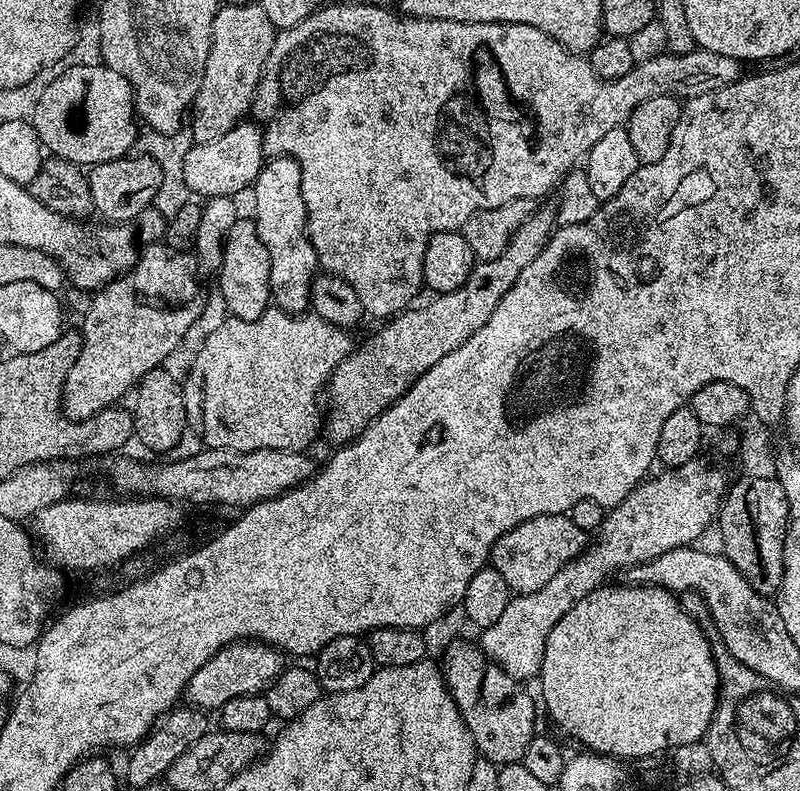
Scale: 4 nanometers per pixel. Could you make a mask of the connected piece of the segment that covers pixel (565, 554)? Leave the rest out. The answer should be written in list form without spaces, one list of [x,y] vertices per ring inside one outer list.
[[[567,514],[539,516],[502,534],[498,542],[494,542],[490,564],[498,570],[498,574],[502,574],[502,578],[506,578],[509,593],[530,594],[542,590],[542,586],[546,586],[546,582],[550,582],[550,578],[554,578],[562,566],[579,556],[589,543],[589,533],[578,530]]]

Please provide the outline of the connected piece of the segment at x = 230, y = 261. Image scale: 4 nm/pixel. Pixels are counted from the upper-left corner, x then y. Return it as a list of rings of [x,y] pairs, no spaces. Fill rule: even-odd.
[[[237,218],[224,239],[224,253],[218,269],[220,296],[228,307],[227,315],[237,320],[257,320],[268,311],[270,290],[270,254],[256,233],[255,219]]]

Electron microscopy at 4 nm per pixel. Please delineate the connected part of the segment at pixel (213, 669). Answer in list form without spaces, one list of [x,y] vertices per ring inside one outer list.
[[[238,640],[234,644],[227,644],[225,648],[218,650],[218,654],[214,654],[214,658],[210,658],[206,662],[206,666],[202,666],[196,671],[194,678],[190,678],[186,689],[187,703],[201,710],[219,710],[226,702],[230,702],[230,698],[255,696],[263,693],[268,685],[273,684],[280,677],[285,667],[286,656],[279,648],[271,648],[270,645],[262,644],[258,640]]]

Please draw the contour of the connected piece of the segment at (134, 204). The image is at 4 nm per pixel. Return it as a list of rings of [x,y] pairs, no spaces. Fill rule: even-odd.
[[[129,154],[110,162],[94,164],[87,169],[90,198],[97,217],[104,216],[100,218],[108,222],[132,222],[135,216],[153,207],[158,186],[162,186],[164,168],[155,155],[136,155]]]

